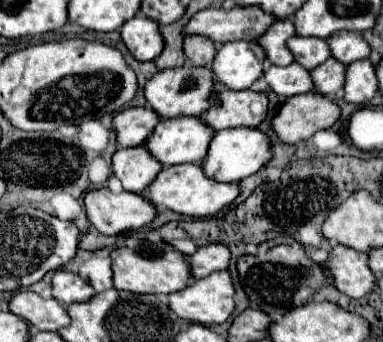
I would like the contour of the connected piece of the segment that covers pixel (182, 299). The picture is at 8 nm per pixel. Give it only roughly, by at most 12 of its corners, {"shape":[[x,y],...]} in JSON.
{"shape":[[229,271],[167,295],[191,323],[219,325],[233,313]]}

